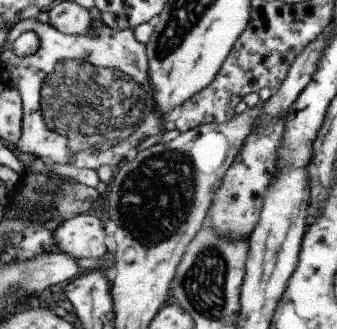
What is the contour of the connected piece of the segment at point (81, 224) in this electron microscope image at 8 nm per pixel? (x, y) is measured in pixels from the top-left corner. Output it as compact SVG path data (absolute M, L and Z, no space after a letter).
M83 213L71 219L65 219L65 222L60 224L59 228L53 232L53 236L55 236L55 244L59 246L58 252L75 256L77 260L79 258L92 258L94 260L110 252L107 249L107 244L105 244L105 228L101 224L98 213Z

